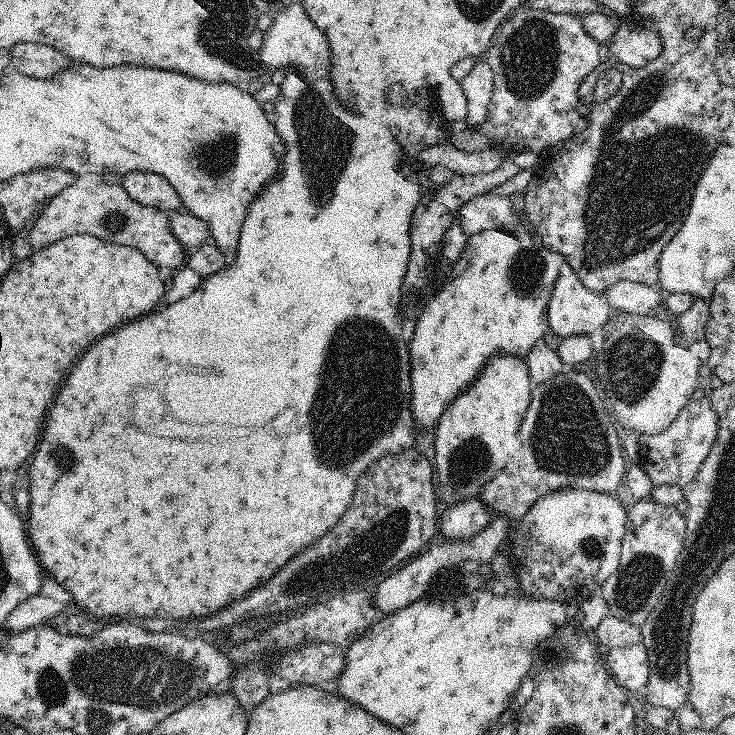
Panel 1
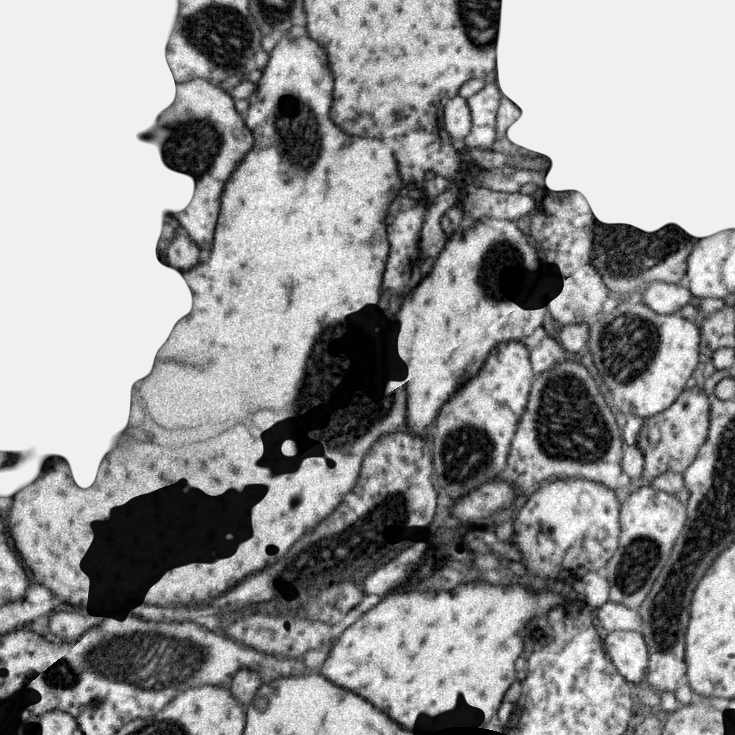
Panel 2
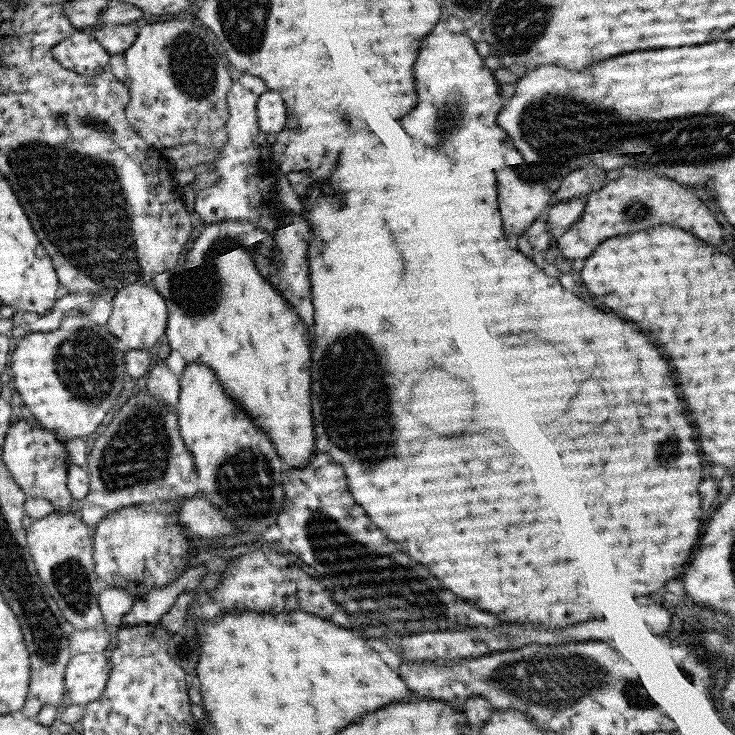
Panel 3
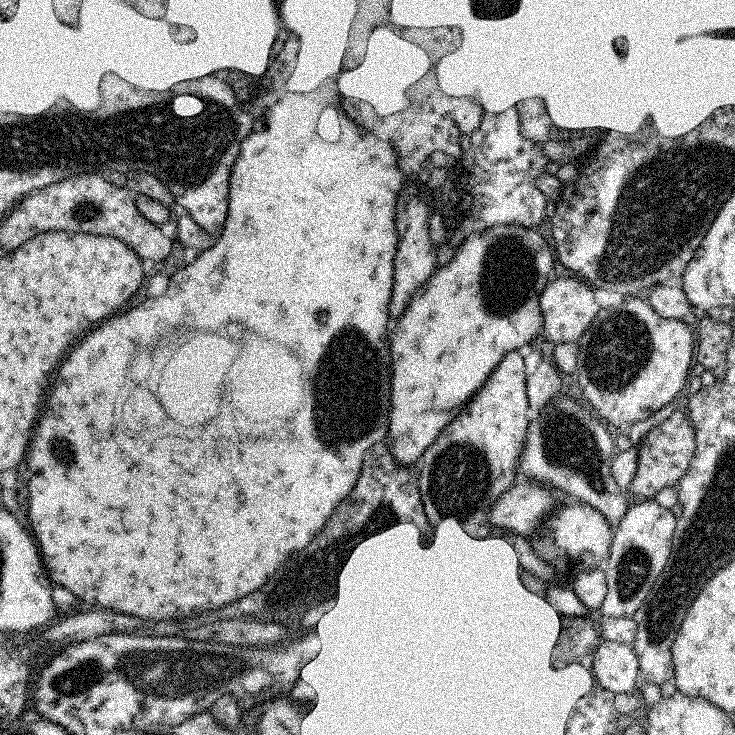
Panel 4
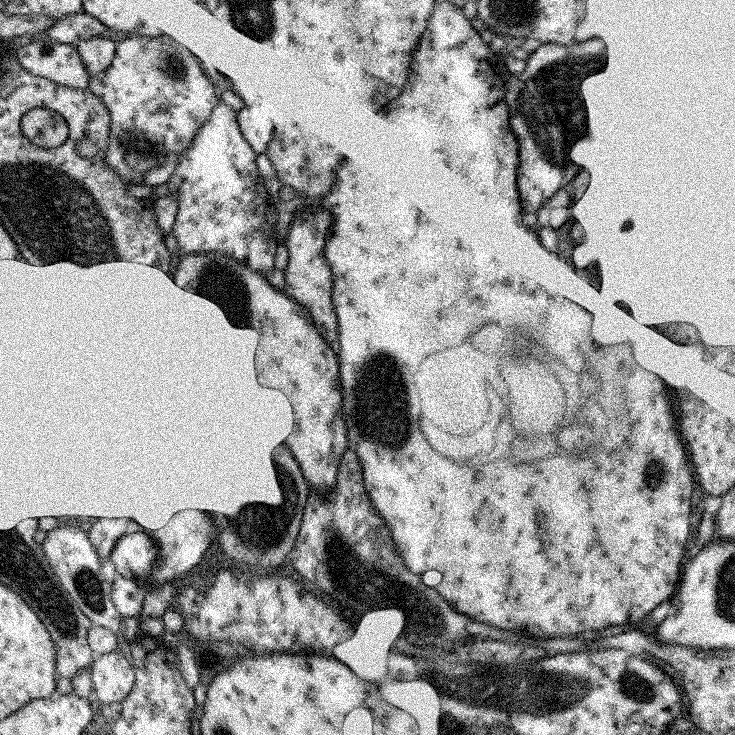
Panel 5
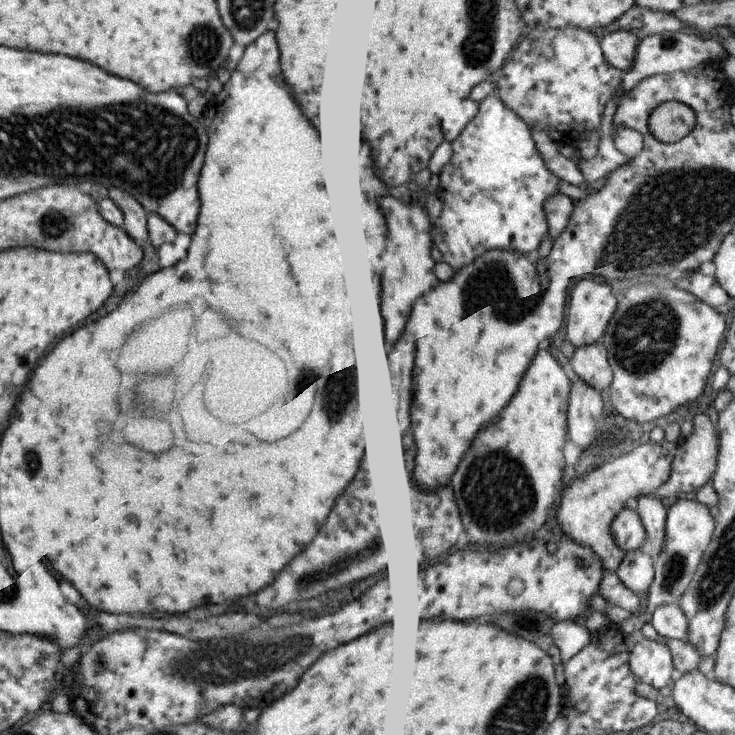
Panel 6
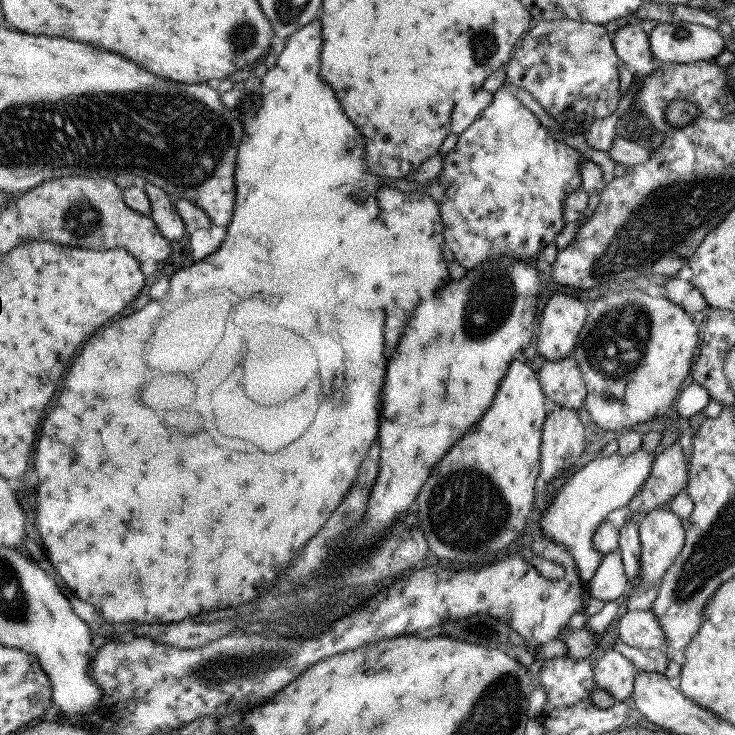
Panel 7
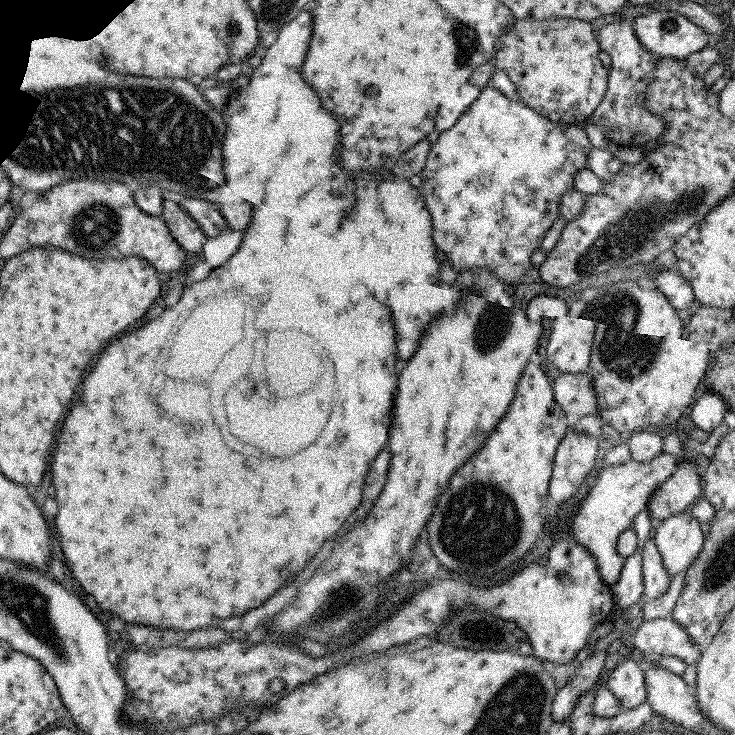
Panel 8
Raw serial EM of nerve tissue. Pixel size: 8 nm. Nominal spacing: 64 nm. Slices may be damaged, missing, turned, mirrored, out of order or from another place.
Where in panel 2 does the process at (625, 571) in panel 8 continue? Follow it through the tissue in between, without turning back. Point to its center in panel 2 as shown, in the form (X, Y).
(594, 588)

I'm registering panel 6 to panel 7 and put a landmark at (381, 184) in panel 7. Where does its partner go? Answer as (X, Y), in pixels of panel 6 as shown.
(378, 191)

